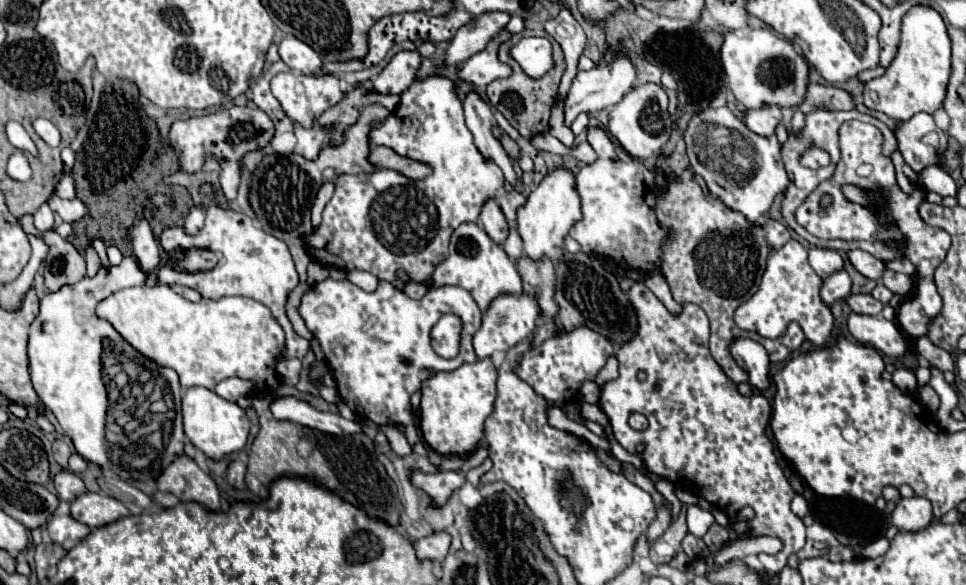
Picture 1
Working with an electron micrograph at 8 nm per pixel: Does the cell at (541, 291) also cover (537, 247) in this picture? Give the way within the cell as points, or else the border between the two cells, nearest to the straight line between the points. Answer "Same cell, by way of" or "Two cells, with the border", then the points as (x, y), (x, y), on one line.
Two cells, with the border (524, 255), (527, 258), (530, 258), (533, 262), (549, 259), (550, 261), (553, 261), (555, 264)

